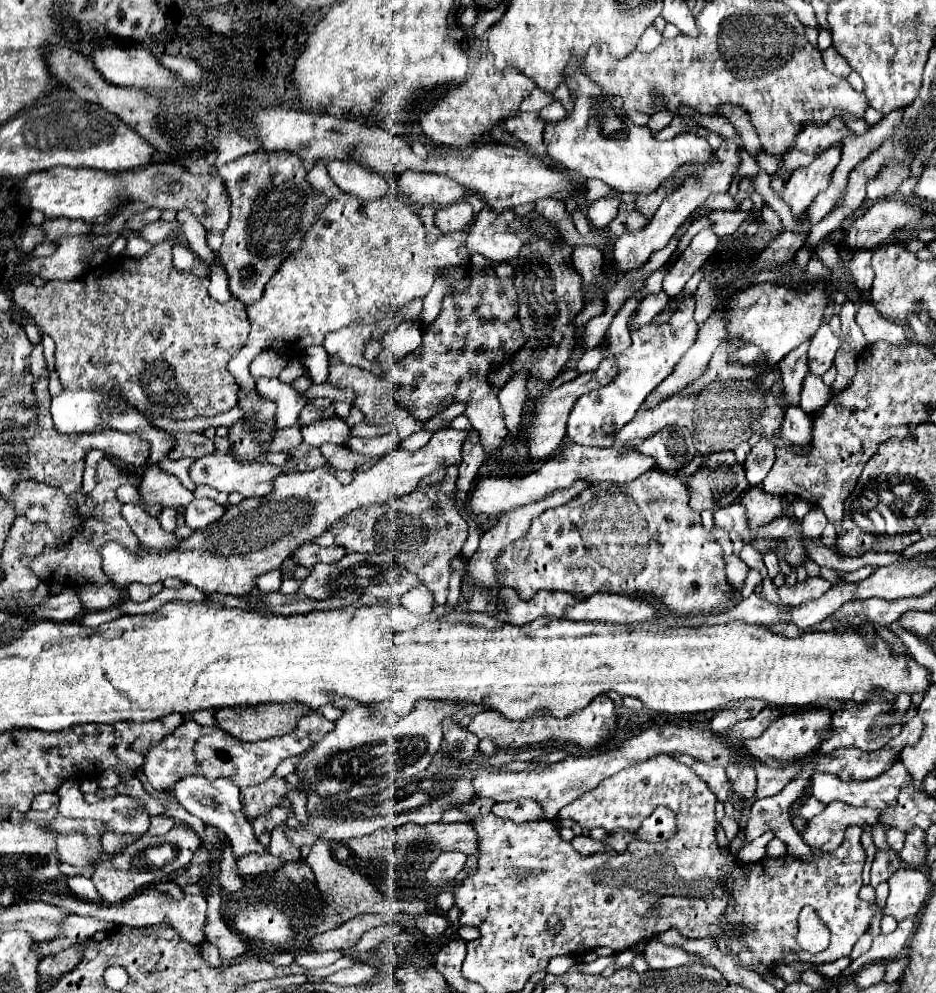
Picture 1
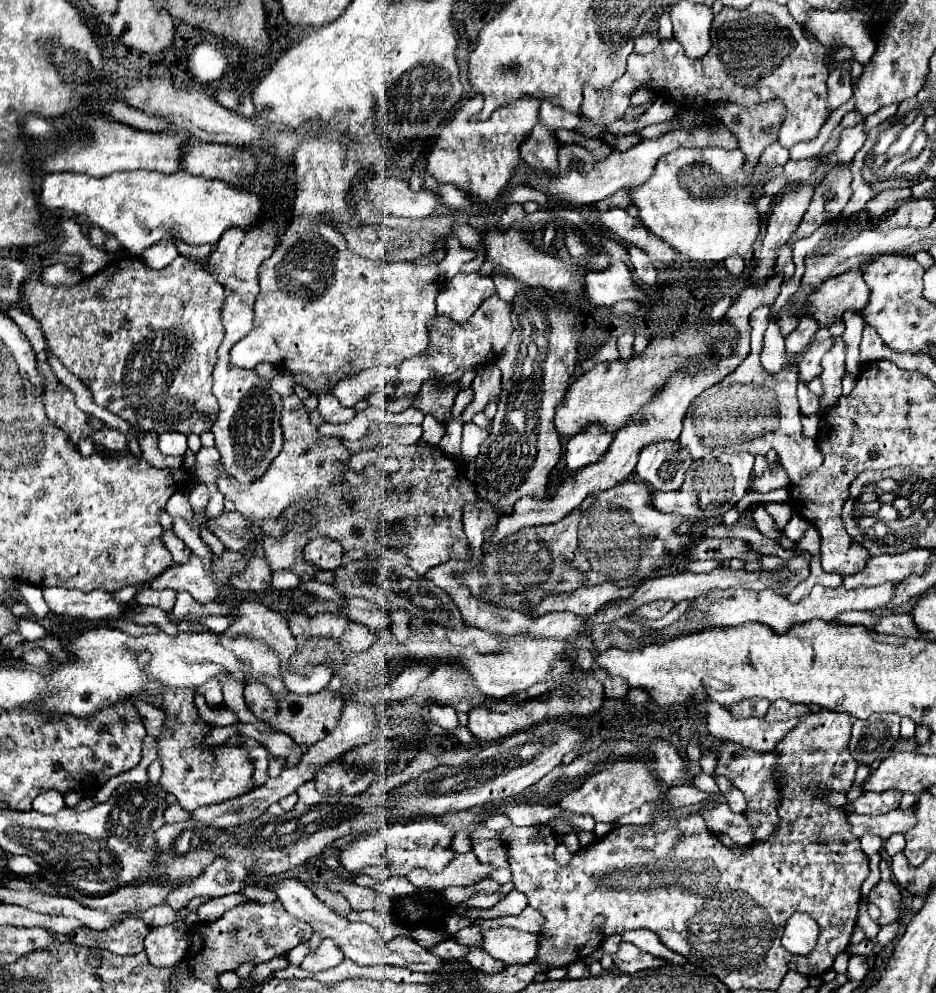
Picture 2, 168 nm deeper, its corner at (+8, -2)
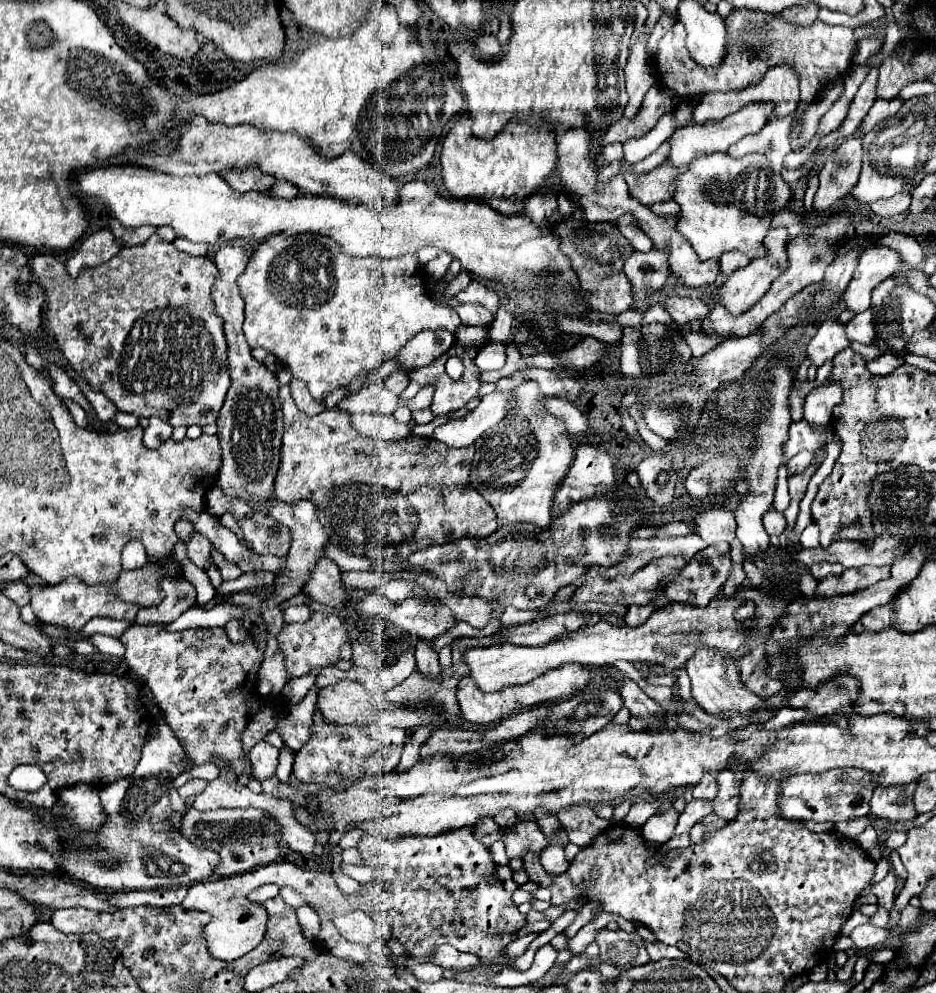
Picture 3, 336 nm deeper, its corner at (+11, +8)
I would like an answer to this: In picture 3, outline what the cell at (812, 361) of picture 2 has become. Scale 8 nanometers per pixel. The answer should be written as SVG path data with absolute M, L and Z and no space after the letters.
M826 319L808 345L808 359L820 367L846 347L850 347L850 341L844 333L844 323L838 319Z

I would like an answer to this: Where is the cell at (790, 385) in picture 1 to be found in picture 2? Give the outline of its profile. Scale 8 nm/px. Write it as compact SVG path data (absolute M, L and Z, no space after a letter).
M801 317L797 323L797 329L785 337L785 349L787 349L787 361L795 361L811 343L813 333L819 329L819 323L813 321L811 317Z

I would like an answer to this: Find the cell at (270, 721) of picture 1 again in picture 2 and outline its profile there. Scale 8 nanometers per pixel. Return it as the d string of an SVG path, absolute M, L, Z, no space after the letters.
M247 683L245 685L245 703L249 711L263 723L271 725L279 733L287 733L295 743L313 745L321 741L329 731L333 731L333 725L337 725L337 715L341 715L343 697L339 693L331 691L319 691L313 695L297 695L297 693L285 693L281 697L273 697L273 693L263 683Z

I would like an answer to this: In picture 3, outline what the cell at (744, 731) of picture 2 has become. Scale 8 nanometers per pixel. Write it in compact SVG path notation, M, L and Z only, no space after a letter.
M700 645L694 651L694 655L686 661L684 669L688 671L692 681L694 701L698 701L698 705L702 705L706 713L714 717L746 717L746 713L754 713L754 709L762 705L762 699L744 687L740 679L740 669L732 655L722 655L718 649Z

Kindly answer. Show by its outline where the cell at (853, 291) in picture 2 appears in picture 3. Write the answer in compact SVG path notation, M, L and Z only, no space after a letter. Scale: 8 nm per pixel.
M876 245L874 249L866 249L858 259L856 273L844 291L842 301L854 313L870 309L870 293L872 289L884 281L886 277L896 277L900 273L902 255L896 249L886 245Z

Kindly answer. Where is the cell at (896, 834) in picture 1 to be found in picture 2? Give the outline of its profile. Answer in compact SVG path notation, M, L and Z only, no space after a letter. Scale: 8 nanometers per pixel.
M891 835L889 837L889 841L885 841L885 853L889 855L889 857L893 857L895 853L899 853L899 851L903 851L903 847L905 847L905 839L903 839L903 835Z

